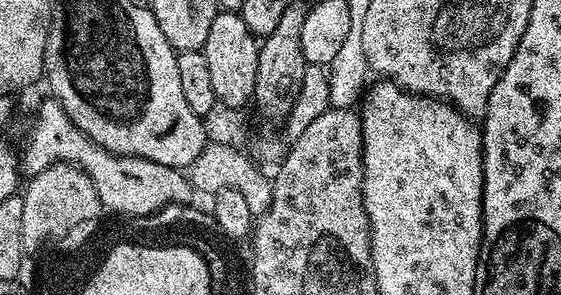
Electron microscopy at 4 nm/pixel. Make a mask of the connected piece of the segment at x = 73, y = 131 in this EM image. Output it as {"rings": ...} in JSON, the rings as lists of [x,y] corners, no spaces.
{"rings":[[[49,96],[46,99],[46,102],[38,108],[37,115],[33,118],[33,127],[30,128],[29,135],[25,138],[25,147],[19,150],[19,166],[24,173],[26,170],[26,175],[32,176],[43,172],[43,168],[47,168],[56,162],[69,162],[73,166],[78,166],[92,180],[95,192],[99,192],[99,200],[106,211],[114,210],[117,214],[129,214],[130,219],[153,214],[170,204],[188,203],[190,201],[188,198],[194,197],[195,191],[190,186],[184,169],[167,164],[155,164],[146,158],[113,154],[110,150],[96,146],[63,112],[63,108],[57,103],[56,98]]]}

